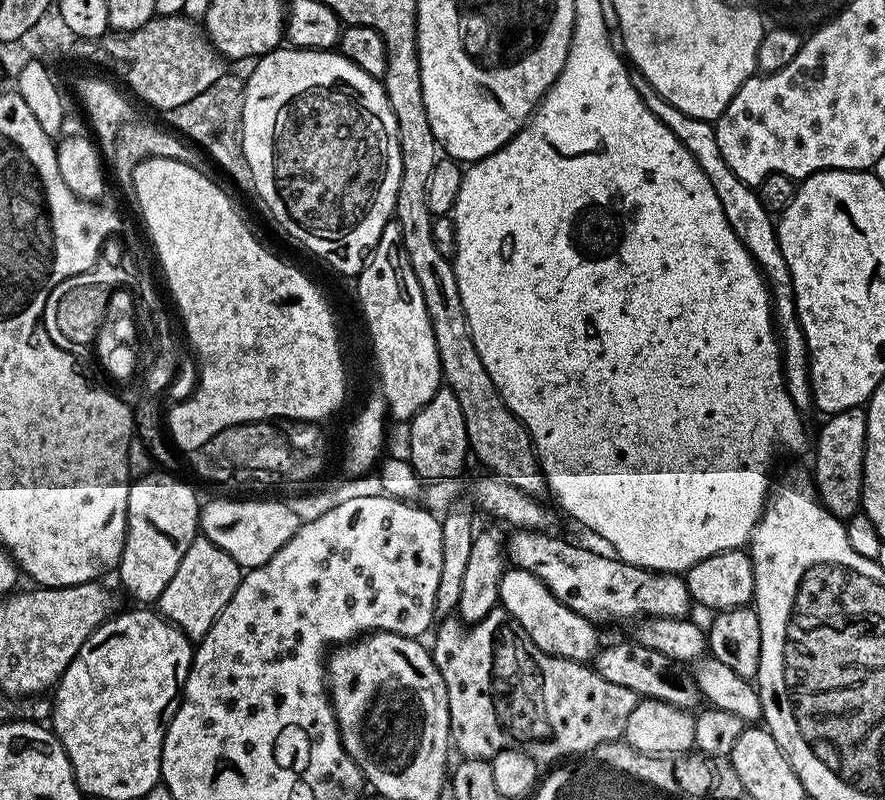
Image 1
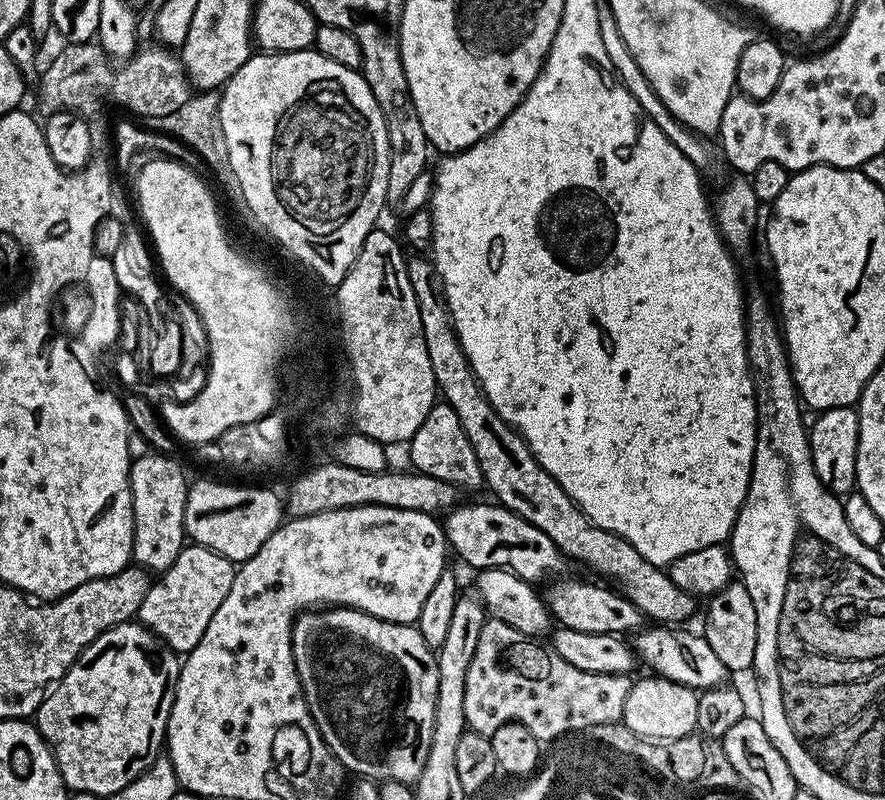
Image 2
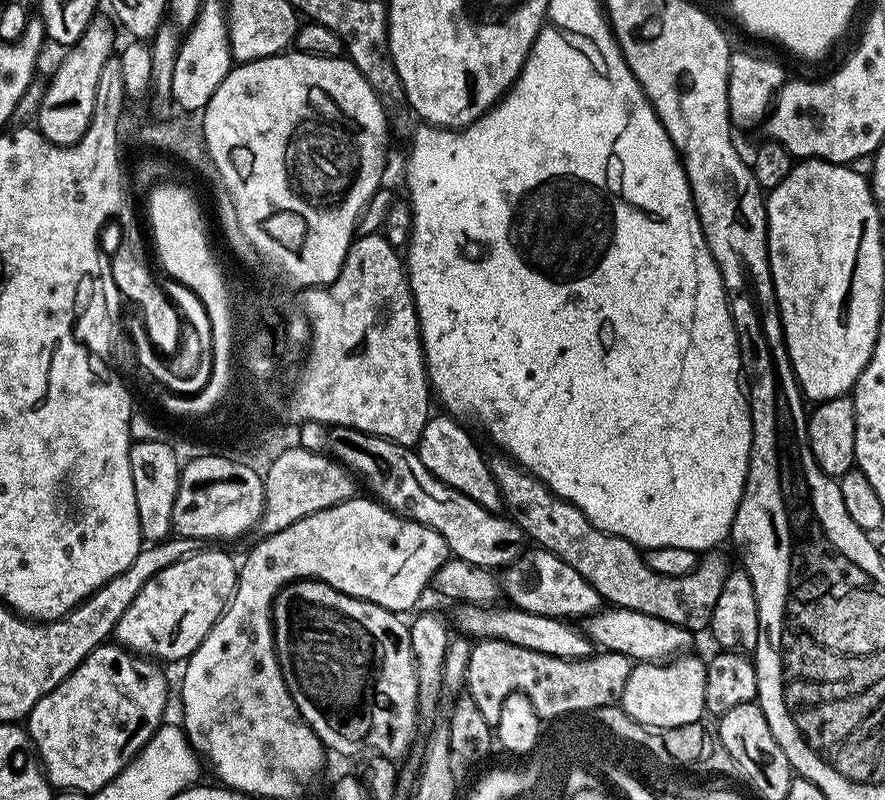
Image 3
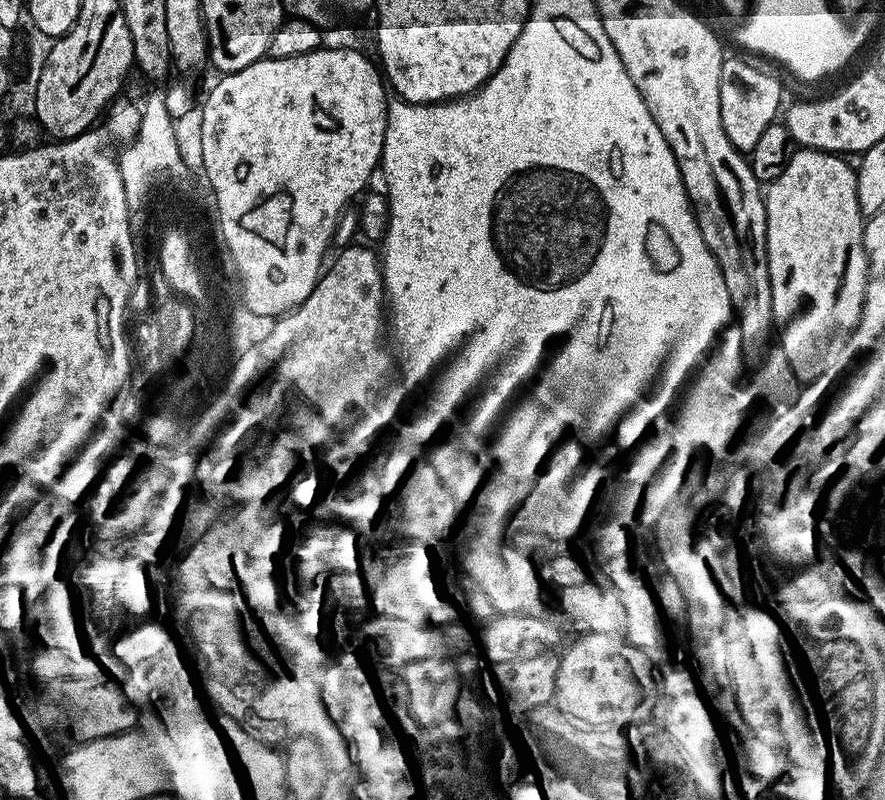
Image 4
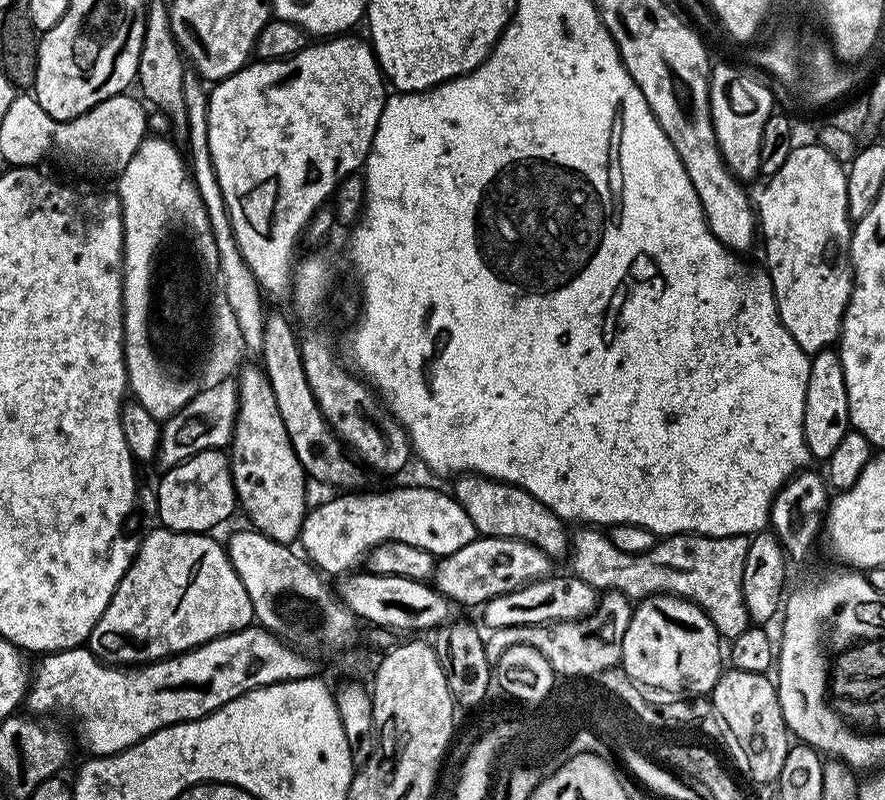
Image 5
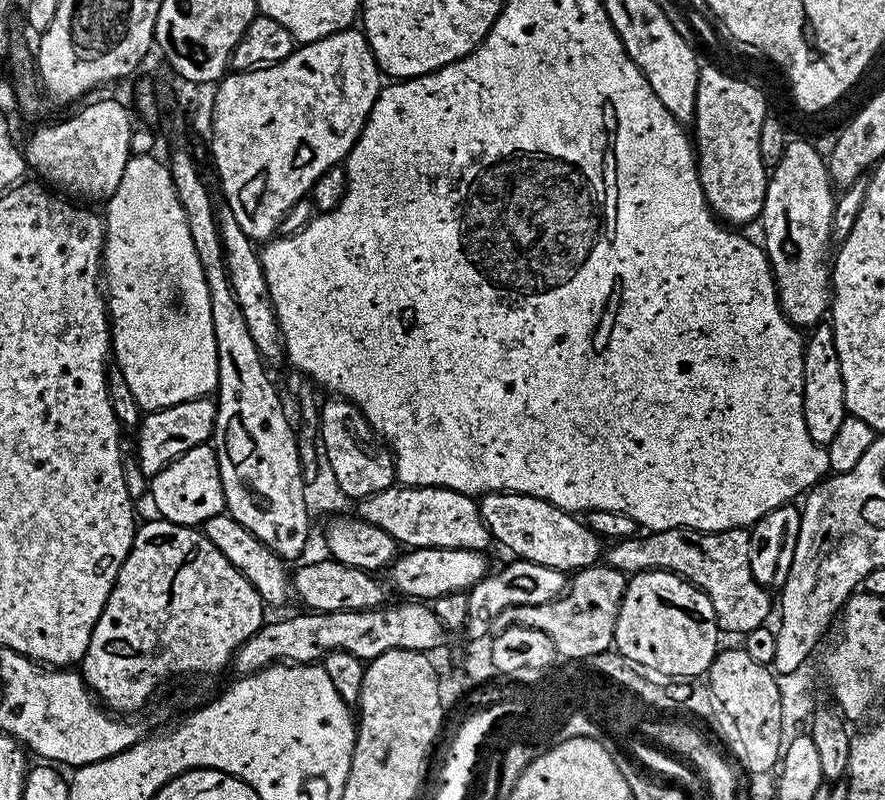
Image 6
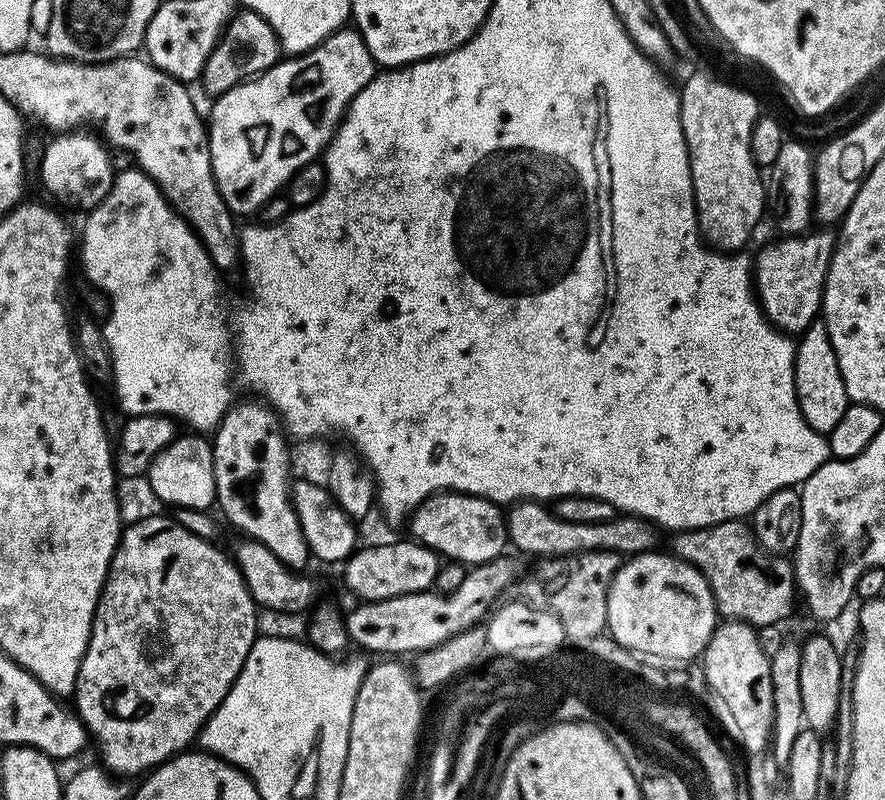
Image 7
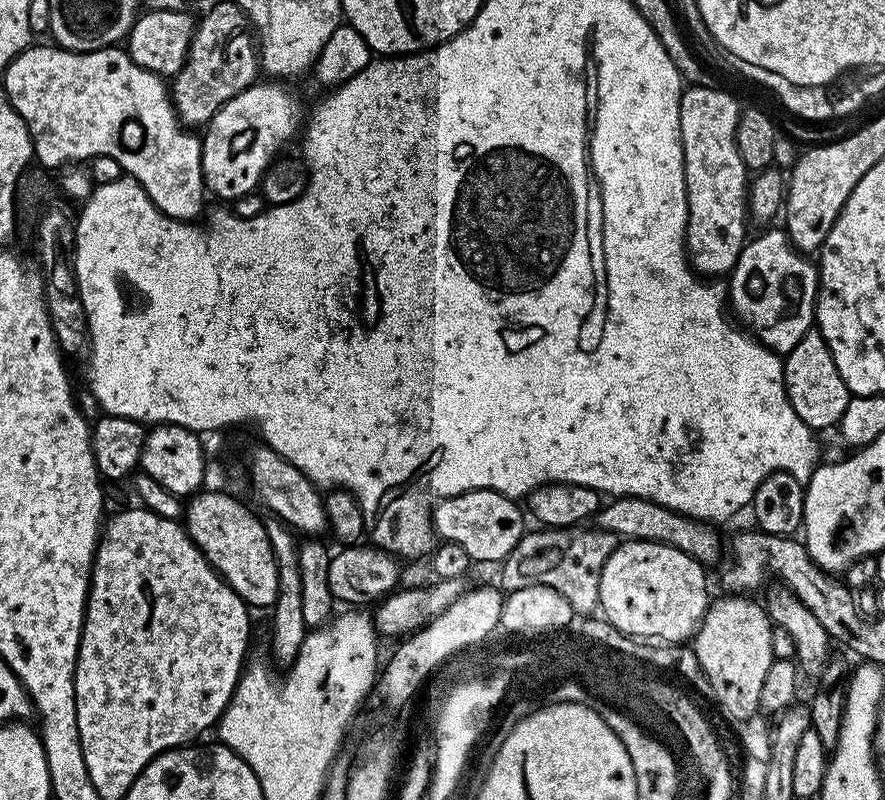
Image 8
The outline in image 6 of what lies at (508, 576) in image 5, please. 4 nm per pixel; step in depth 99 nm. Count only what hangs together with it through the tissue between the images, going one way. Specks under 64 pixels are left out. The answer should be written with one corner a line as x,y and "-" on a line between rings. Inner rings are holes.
414,548
397,555
390,565
390,573
396,579
396,588
401,597
415,598
420,602
435,602
439,596
451,596
472,589
490,572
487,555
484,552
474,552
471,548

